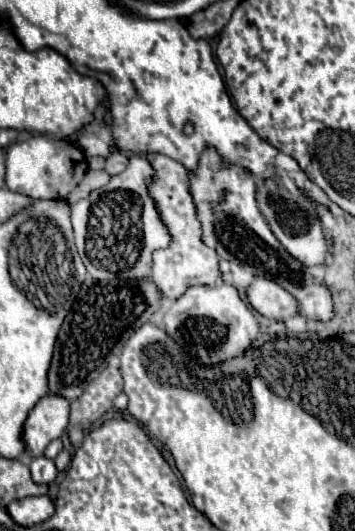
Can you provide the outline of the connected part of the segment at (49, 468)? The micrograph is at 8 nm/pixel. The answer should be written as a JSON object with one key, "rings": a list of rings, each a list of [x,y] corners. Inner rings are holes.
{"rings":[[[44,455],[40,457],[32,457],[30,459],[30,473],[32,473],[32,479],[36,483],[52,483],[58,475],[58,469],[56,469],[56,463],[54,459],[48,459]]]}

